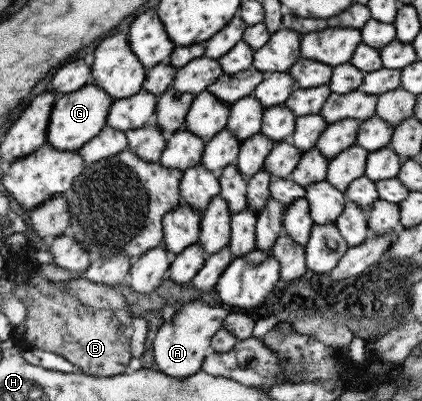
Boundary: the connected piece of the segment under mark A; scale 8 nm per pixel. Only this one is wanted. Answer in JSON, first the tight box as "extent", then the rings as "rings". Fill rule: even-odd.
{"extent":[152,300,230,379],"rings":[[[196,300],[184,303],[170,321],[164,321],[158,327],[154,335],[152,357],[156,369],[172,379],[184,379],[188,375],[194,375],[200,369],[204,357],[211,351],[212,334],[222,327],[222,321],[229,313],[230,309],[221,305],[209,306]]]}

